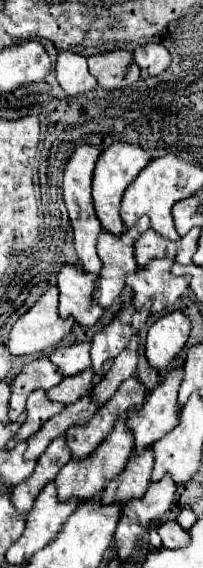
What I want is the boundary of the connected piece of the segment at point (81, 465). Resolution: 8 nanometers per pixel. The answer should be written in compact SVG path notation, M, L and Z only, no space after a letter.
M122 417L122 421L118 421L118 425L114 425L114 433L110 433L110 437L106 437L106 441L102 441L102 445L90 455L86 457L86 461L74 461L70 459L70 463L66 463L60 471L58 477L54 479L56 487L58 487L58 499L66 501L72 495L76 495L78 499L86 499L86 497L94 497L98 493L102 493L108 485L108 481L122 473L132 449L134 449L134 437L130 437L130 429L126 429L126 417Z

